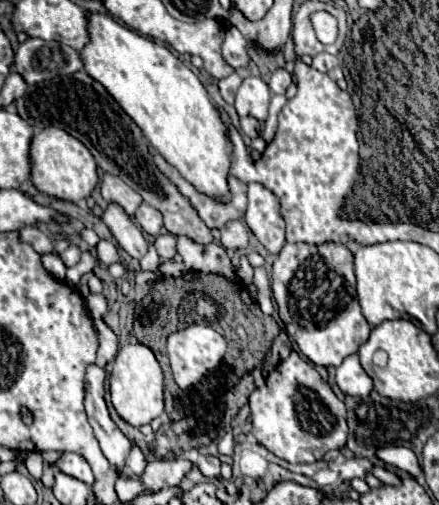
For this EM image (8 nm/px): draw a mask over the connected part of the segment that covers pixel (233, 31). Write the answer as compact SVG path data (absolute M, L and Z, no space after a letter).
M231 24L227 26L221 52L223 52L223 60L229 66L233 66L235 70L241 68L241 66L247 66L247 60L249 60L249 56L247 56L247 42L245 42L243 34Z

